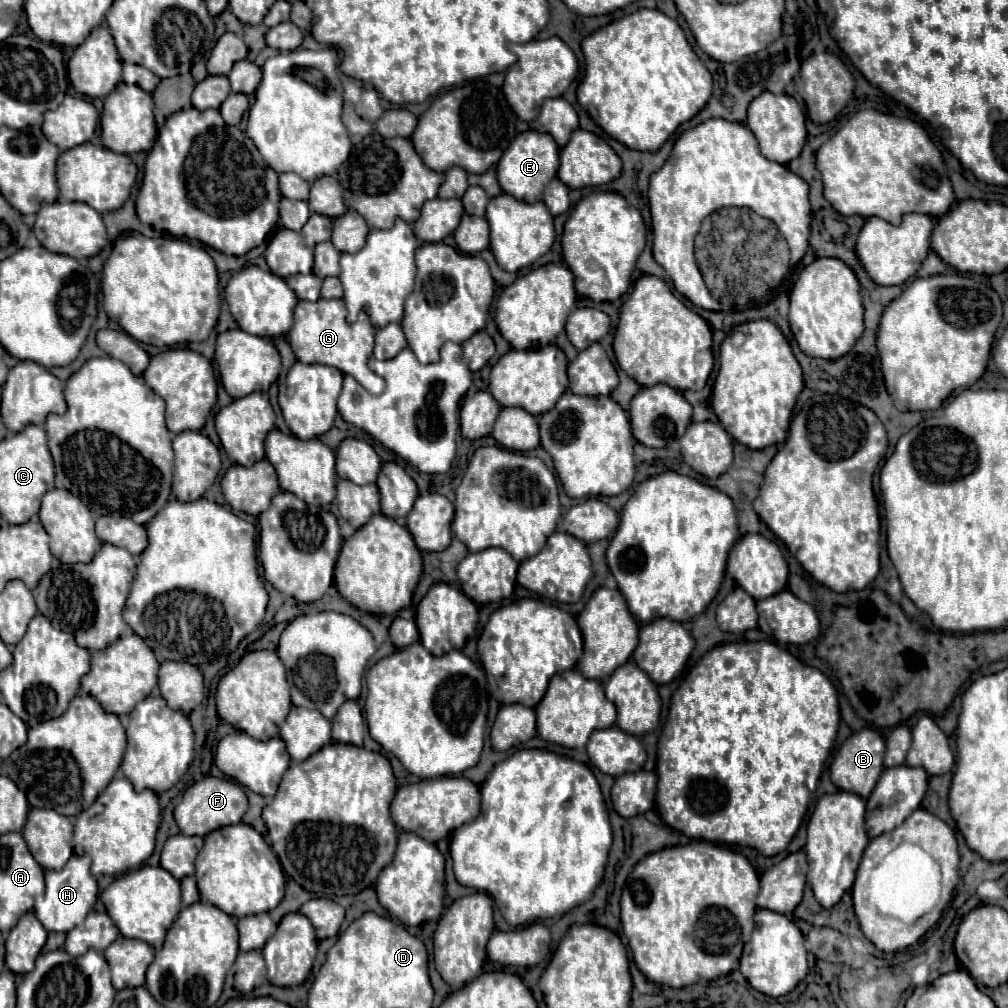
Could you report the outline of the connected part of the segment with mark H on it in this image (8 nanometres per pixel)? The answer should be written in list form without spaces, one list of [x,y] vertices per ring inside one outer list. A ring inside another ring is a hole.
[[[72,855],[64,865],[64,871],[46,871],[46,891],[34,903],[34,913],[44,925],[44,929],[66,933],[72,927],[84,923],[86,915],[92,911],[98,897],[98,885],[90,873],[90,863],[92,859],[88,855]]]

